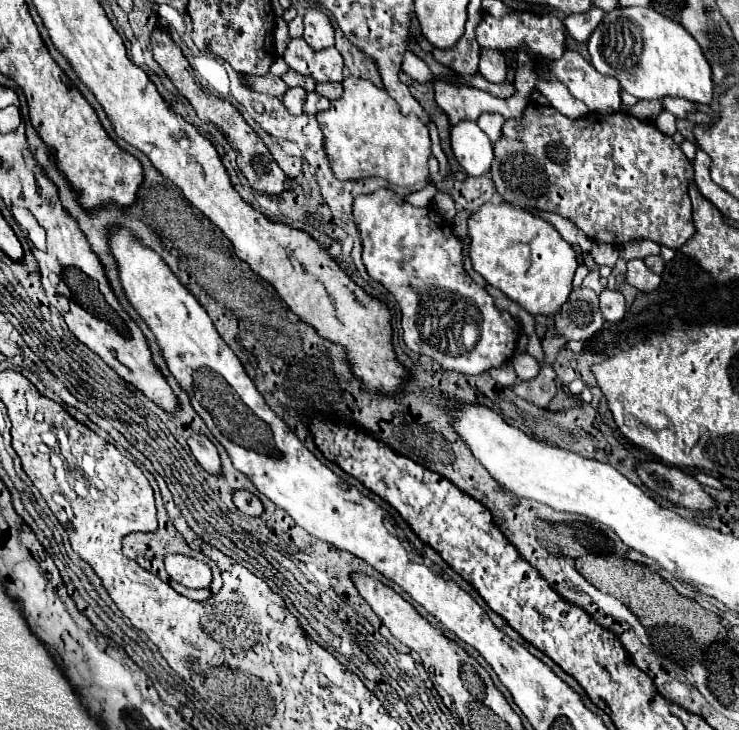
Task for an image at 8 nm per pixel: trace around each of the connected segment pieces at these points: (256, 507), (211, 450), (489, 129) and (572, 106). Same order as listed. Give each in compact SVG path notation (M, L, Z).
M237 491L233 501L235 501L237 509L243 511L245 515L249 515L249 517L261 517L261 513L265 511L265 507L259 501L259 497L253 495L253 493L247 493L247 491Z
M193 435L193 443L189 443L189 447L203 469L207 469L211 473L219 473L219 463L221 463L219 453L205 435Z
M485 113L483 117L477 119L477 125L487 133L487 137L493 143L497 143L503 137L503 133L501 133L503 123L505 123L505 119L501 115L497 115L497 113Z
M538 79L535 88L547 98L550 105L561 114L577 119L589 113L587 106L575 99L561 82Z

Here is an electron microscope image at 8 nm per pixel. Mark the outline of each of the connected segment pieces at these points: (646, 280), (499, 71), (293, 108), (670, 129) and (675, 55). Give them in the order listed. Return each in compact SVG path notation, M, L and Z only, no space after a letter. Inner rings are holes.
M641 259L627 263L627 283L639 291L653 291L661 283L661 275L649 271Z
M480 48L479 73L491 83L505 83L507 81L507 66L502 53Z
M295 87L295 89L287 89L285 91L285 95L283 95L283 103L285 103L285 107L289 109L289 113L293 113L293 115L301 115L303 113L303 103L305 103L305 89L299 89L299 87Z
M663 110L659 114L655 125L662 133L668 136L673 136L677 131L676 117L667 110Z
M619 7L605 13L587 47L593 67L603 75L615 77L637 99L661 101L665 97L683 97L703 105L713 101L713 75L701 47L681 23L651 7Z

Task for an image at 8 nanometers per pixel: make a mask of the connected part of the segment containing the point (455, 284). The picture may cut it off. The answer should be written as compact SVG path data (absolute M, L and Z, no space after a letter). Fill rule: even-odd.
M377 189L375 193L355 197L353 215L363 241L363 265L369 277L397 299L403 315L403 341L411 351L415 349L419 355L429 355L445 371L465 375L481 375L493 367L501 367L513 357L519 323L507 311L499 311L489 293L465 273L461 259L463 241L453 235L451 225L443 221L433 207L413 207L393 189Z

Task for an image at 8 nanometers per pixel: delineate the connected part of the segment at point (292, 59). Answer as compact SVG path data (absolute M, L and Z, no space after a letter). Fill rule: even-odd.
M291 37L283 59L293 71L315 81L343 81L343 57L335 47L313 51L303 37Z

